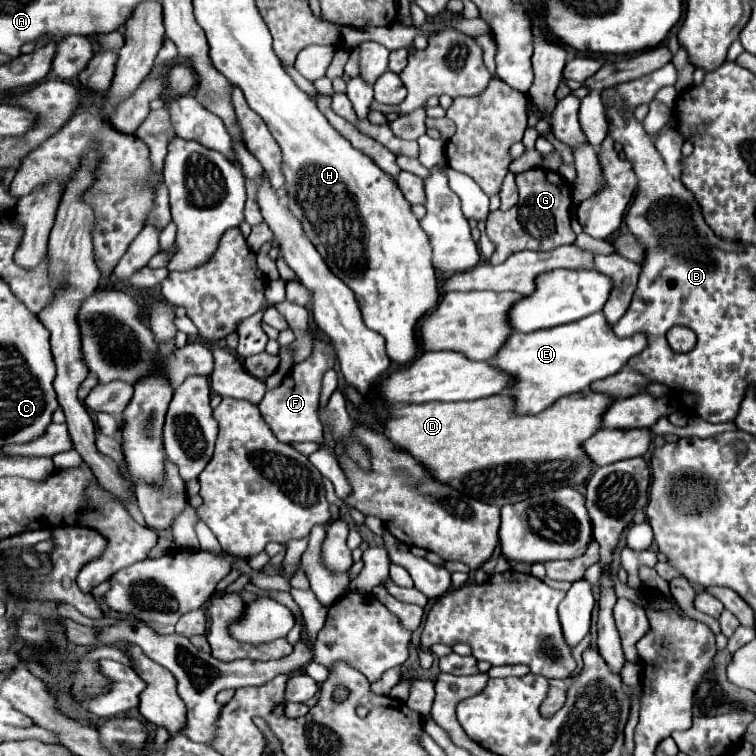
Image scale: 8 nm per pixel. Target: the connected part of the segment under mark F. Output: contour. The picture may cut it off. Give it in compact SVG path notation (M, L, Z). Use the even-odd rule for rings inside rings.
M316 342L312 356L304 360L300 366L296 364L298 370L290 370L282 384L276 390L268 390L264 400L258 404L262 418L280 442L316 442L320 444L320 448L326 448L323 426L318 420L318 398L322 374L334 366L334 360L336 356L332 352L332 344Z

